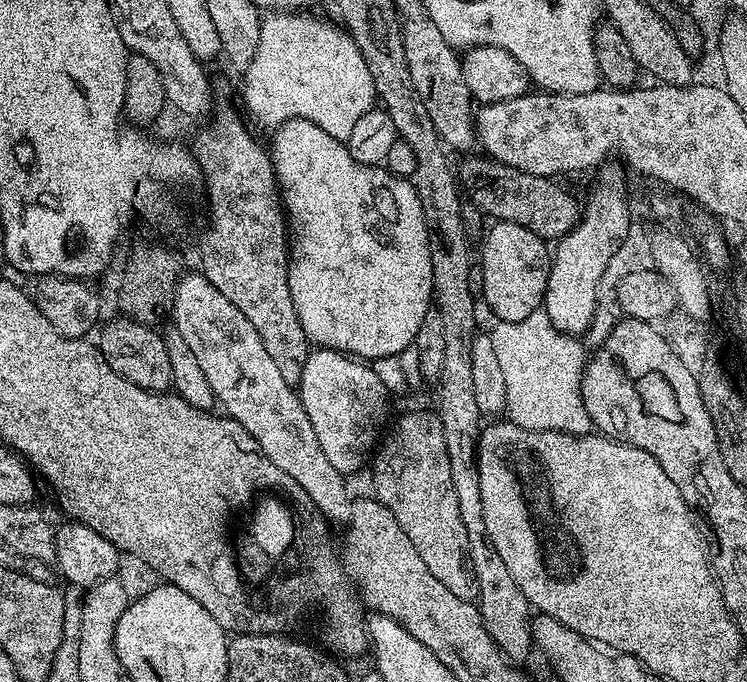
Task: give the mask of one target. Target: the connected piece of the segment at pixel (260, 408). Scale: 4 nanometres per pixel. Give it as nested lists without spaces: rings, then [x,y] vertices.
[[[203,276],[201,279],[192,277],[184,280],[176,303],[170,310],[170,320],[174,331],[182,334],[182,338],[186,338],[186,346],[194,350],[194,358],[198,358],[198,366],[202,366],[202,374],[206,374],[206,382],[210,382],[210,390],[216,396],[219,407],[252,435],[254,442],[258,442],[260,452],[271,464],[290,474],[290,478],[294,478],[298,486],[306,490],[313,509],[323,519],[325,516],[328,520],[347,521],[350,499],[348,500],[348,488],[344,485],[345,477],[334,470],[334,466],[330,466],[330,458],[322,454],[322,446],[318,446],[314,426],[310,426],[310,418],[306,418],[306,410],[297,389],[288,384],[286,378],[282,378],[282,370],[278,370],[278,366],[274,366],[274,358],[266,354],[266,346],[258,330],[250,326],[246,314],[242,314],[242,310],[238,310],[238,306],[234,306],[230,298],[226,298],[226,294],[222,294],[220,287]]]

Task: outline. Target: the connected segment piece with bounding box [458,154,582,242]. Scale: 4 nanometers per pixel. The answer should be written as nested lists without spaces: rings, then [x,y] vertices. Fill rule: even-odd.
[[[468,154],[461,159],[464,161],[460,164],[460,172],[458,168],[458,184],[463,195],[467,199],[469,196],[482,211],[489,212],[493,221],[505,220],[518,226],[526,226],[526,230],[534,230],[534,234],[543,236],[548,242],[559,241],[560,237],[579,224],[581,205],[576,205],[568,193],[562,192],[556,186],[555,179],[526,174],[485,155],[476,155]]]

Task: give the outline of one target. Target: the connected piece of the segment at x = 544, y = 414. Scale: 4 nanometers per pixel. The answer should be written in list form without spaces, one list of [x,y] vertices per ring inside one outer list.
[[[543,310],[530,314],[530,318],[522,318],[522,322],[500,322],[490,332],[494,342],[494,354],[498,354],[498,362],[502,366],[502,374],[506,378],[506,414],[509,421],[519,428],[534,428],[550,432],[567,432],[569,436],[582,436],[593,431],[590,414],[586,414],[586,406],[580,393],[580,377],[584,374],[586,352],[583,347],[575,348],[571,339],[565,338],[550,322]]]

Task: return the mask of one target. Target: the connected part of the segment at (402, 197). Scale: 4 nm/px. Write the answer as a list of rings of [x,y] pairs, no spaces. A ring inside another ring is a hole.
[[[287,120],[286,123],[279,125],[273,132],[276,133],[272,136],[272,148],[270,147],[272,169],[276,172],[276,183],[280,189],[283,207],[286,209],[286,232],[290,237],[288,240],[288,281],[290,282],[290,298],[294,298],[294,310],[298,314],[298,322],[302,322],[302,330],[308,335],[309,341],[311,341],[313,345],[321,348],[333,348],[336,352],[344,353],[345,356],[359,358],[365,362],[386,358],[387,356],[399,357],[407,348],[411,349],[413,345],[415,345],[418,326],[422,326],[422,318],[426,318],[428,309],[433,307],[434,304],[434,297],[432,295],[432,259],[430,258],[428,227],[426,226],[426,218],[422,214],[422,202],[418,198],[416,187],[412,184],[411,179],[395,176],[394,173],[388,171],[387,167],[377,166],[375,164],[356,164],[354,158],[348,152],[348,145],[345,141],[330,138],[330,134],[326,134],[324,130],[318,126],[314,126],[309,120]]]

